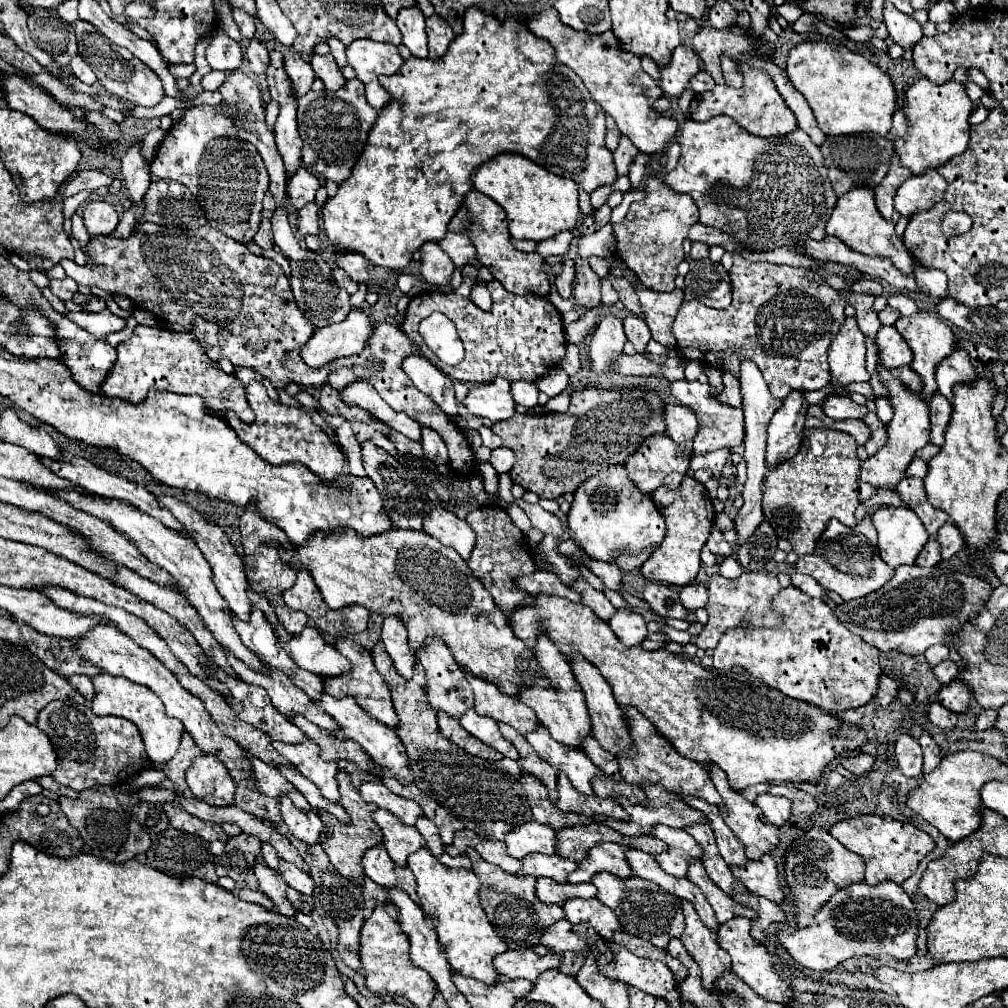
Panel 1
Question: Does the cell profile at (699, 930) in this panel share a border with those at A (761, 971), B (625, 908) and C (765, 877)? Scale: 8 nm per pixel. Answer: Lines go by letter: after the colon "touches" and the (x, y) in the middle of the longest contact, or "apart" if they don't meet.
A: touches (723, 949)
B: touches (683, 917)
C: apart

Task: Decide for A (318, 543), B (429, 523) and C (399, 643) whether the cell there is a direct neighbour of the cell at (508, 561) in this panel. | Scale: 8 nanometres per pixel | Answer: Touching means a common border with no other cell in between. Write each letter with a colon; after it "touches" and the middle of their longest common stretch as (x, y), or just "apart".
A: touches (485, 589)
B: touches (475, 537)
C: apart

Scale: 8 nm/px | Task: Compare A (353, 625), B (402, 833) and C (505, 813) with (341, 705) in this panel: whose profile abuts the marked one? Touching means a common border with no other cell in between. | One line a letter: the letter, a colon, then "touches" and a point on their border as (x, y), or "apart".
A: apart
B: apart
C: touches (405, 752)

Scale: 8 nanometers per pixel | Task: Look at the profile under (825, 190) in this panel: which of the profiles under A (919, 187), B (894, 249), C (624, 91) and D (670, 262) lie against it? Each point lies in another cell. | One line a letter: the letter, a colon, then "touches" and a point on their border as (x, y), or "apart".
A: apart
B: touches (830, 217)
C: touches (678, 131)
D: touches (684, 193)

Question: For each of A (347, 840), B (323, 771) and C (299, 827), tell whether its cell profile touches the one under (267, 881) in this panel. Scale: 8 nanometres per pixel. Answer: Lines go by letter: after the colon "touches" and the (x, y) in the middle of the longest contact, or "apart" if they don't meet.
A: apart
B: apart
C: apart

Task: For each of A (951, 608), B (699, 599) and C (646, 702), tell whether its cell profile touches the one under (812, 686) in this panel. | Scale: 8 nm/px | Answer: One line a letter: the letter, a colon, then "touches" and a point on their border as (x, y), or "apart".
A: touches (856, 633)
B: apart
C: touches (788, 696)

